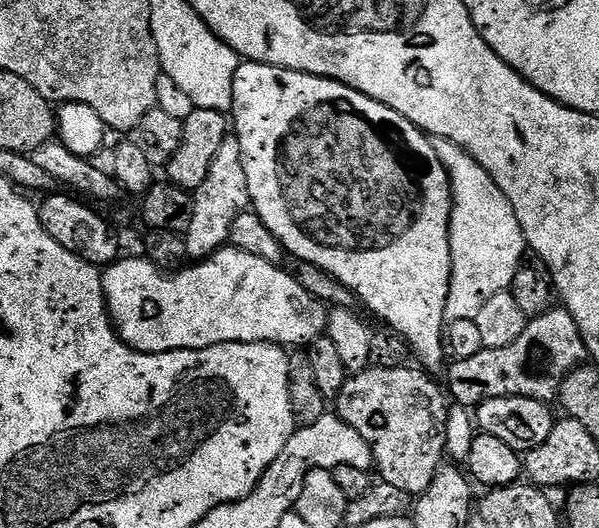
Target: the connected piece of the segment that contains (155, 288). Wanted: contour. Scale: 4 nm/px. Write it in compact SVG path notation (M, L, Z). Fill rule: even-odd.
M232 247L220 249L217 253L203 261L186 264L173 272L165 272L157 268L152 261L144 256L125 257L113 262L102 272L101 282L105 288L105 304L109 306L109 317L113 320L113 328L116 329L121 340L140 353L170 353L180 349L202 349L203 347L215 347L223 343L259 343L260 341L272 341L274 345L282 347L305 347L316 337L322 336L327 329L327 309L320 301L316 301L307 290L304 289L292 272L284 273L281 265L267 263L267 259L259 259L255 255L247 255L247 251L239 251Z

